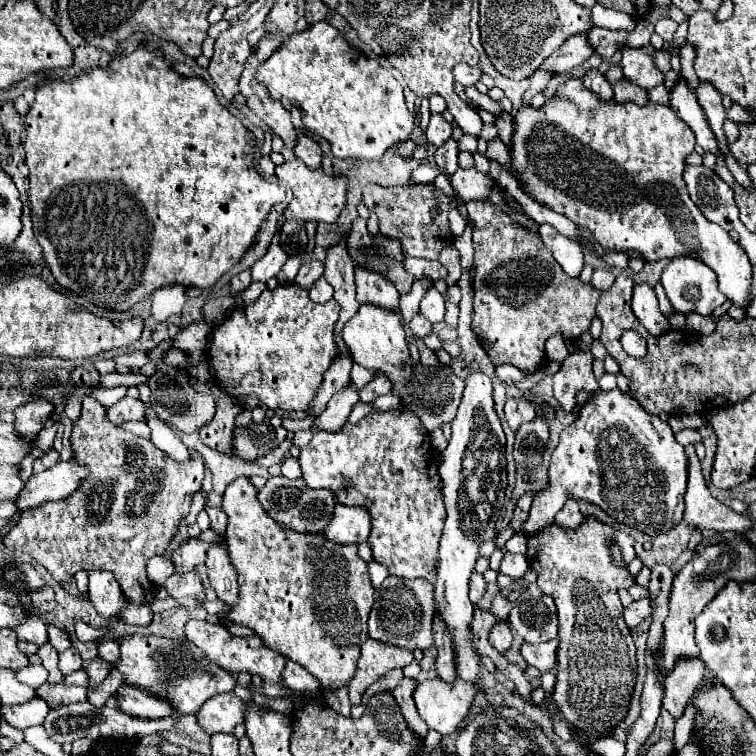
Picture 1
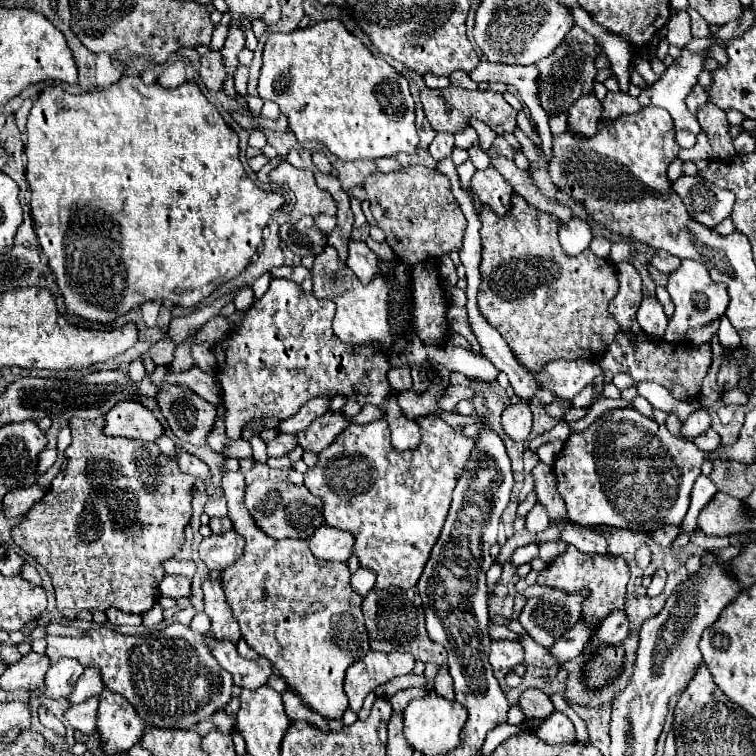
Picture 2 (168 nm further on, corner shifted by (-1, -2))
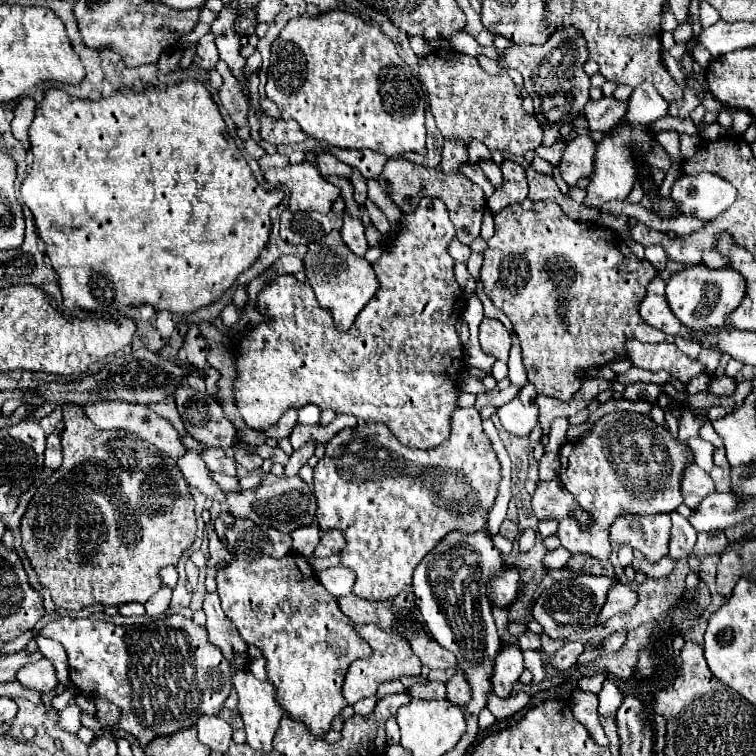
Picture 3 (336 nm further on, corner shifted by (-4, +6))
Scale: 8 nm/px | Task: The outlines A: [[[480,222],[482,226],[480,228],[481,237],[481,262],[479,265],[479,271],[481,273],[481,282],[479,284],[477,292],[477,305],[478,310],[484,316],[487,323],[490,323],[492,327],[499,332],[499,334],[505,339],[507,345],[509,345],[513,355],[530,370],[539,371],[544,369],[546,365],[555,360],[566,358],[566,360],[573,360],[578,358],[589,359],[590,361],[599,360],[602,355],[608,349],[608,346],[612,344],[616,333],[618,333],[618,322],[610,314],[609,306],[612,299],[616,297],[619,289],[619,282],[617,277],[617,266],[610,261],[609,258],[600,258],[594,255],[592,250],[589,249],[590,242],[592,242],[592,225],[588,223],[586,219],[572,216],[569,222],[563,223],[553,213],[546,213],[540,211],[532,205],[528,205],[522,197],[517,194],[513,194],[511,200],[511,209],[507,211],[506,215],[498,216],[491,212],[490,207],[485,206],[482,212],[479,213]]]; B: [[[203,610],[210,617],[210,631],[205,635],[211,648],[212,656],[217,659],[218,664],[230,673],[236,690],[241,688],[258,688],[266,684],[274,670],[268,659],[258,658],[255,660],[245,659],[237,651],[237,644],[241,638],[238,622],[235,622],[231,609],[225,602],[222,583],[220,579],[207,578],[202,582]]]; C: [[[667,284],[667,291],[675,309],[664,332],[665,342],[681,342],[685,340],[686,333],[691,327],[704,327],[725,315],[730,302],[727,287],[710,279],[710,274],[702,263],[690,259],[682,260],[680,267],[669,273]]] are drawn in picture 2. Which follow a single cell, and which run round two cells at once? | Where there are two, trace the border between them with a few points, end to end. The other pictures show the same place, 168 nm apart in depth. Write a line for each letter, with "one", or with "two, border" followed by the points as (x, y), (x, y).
A: two, border (563, 223), (558, 230), (561, 248), (571, 255), (575, 255), (582, 249), (588, 248)
B: two, border (207, 634), (219, 641), (229, 641), (236, 645)
C: one

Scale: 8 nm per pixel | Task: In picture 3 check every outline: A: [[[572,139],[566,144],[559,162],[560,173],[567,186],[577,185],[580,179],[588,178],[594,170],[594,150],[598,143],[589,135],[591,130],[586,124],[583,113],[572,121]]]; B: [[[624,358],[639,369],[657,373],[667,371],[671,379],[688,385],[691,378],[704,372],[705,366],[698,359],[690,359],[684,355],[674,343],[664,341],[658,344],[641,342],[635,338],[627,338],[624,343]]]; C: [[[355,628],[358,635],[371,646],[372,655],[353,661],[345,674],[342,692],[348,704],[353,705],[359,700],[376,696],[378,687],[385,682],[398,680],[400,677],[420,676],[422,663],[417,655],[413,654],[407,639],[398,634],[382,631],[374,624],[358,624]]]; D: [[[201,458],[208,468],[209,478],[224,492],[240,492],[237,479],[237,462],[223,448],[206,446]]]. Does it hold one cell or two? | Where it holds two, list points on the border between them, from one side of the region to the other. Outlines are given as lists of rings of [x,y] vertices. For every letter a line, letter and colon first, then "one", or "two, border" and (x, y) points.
A: one
B: one
C: one
D: two, border (208, 470), (220, 471), (236, 478)

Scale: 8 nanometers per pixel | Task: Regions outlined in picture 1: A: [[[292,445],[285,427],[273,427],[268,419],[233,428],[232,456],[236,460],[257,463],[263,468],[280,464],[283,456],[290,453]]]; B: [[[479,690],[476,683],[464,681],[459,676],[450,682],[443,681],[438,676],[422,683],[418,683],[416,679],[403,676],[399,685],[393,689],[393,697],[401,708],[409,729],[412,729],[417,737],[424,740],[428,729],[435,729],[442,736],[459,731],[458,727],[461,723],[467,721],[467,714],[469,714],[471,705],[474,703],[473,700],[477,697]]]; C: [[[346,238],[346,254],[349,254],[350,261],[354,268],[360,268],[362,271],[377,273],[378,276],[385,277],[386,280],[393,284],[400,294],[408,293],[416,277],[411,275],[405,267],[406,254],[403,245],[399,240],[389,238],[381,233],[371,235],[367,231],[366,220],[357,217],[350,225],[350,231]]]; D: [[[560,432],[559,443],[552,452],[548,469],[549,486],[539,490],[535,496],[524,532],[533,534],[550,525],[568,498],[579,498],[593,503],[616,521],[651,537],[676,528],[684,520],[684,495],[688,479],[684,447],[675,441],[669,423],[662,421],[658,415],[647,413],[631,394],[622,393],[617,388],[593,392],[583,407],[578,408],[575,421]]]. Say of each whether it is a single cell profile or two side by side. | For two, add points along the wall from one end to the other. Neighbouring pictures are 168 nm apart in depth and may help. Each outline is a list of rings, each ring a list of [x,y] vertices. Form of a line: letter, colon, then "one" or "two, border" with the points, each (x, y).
A: two, border (289, 437), (286, 437), (274, 448), (253, 461)
B: two, border (418, 683), (412, 693), (412, 699), (419, 716), (428, 728)
C: one
D: one

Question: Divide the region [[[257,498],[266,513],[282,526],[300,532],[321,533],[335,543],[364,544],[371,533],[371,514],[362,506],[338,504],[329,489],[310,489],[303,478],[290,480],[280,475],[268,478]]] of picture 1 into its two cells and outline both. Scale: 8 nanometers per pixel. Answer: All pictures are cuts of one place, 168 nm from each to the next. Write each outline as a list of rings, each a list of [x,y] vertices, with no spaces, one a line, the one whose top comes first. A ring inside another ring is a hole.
[[[280,475],[268,478],[264,486],[258,491],[257,498],[266,513],[284,527],[300,532],[321,533],[333,519],[338,501],[329,489],[310,489],[303,478],[290,480]]]
[[[338,504],[332,521],[322,532],[335,543],[364,544],[368,542],[371,528],[371,514],[367,508]]]

